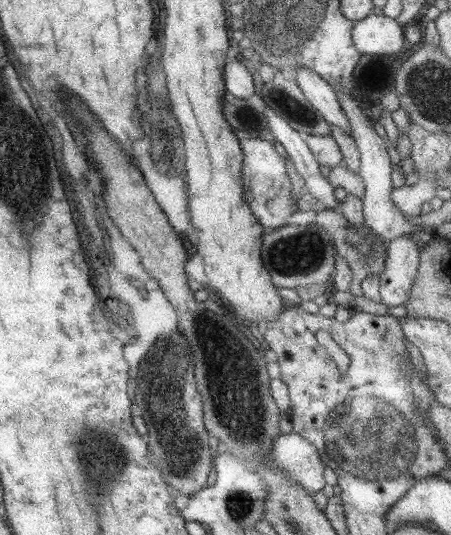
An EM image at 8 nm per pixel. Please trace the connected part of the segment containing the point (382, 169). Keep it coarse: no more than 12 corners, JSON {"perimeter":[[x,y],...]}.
{"perimeter":[[335,91],[359,153],[363,225],[380,242],[414,226],[390,201],[386,143],[350,93]]}

